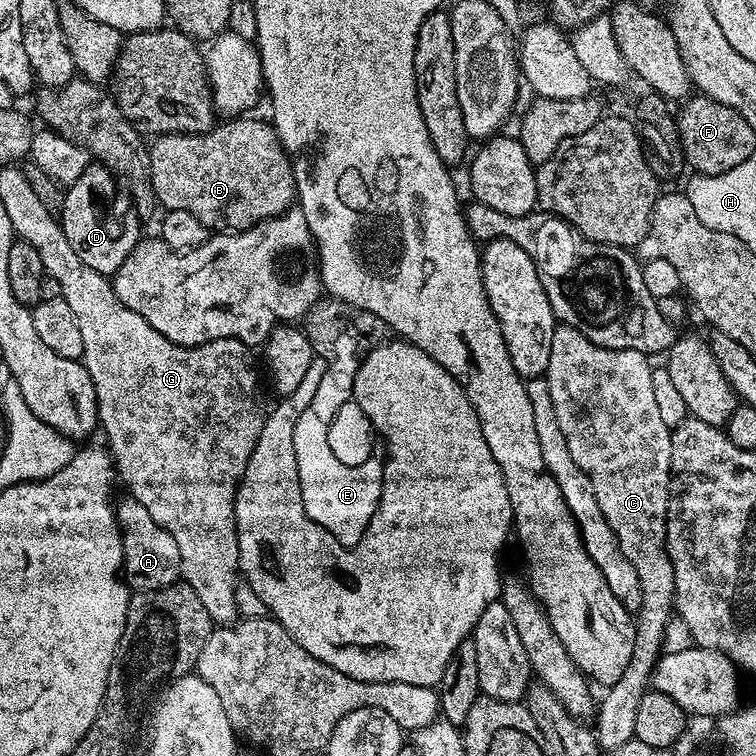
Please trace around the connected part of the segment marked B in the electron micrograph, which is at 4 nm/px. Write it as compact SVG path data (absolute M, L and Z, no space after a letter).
M225 119L209 132L202 134L166 134L151 141L150 170L156 203L167 211L186 210L216 234L242 232L264 220L280 216L293 207L296 183L292 177L292 163L281 146L276 131L267 119Z

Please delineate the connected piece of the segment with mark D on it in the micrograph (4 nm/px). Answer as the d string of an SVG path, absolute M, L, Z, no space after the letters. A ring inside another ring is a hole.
M99 162L89 163L87 170L82 174L82 178L78 178L72 184L67 185L64 205L58 217L62 230L66 234L66 242L70 242L70 246L74 246L74 254L78 254L78 258L82 258L82 262L86 262L86 266L90 266L90 270L98 270L107 277L111 277L119 270L122 262L126 262L126 254L130 254L130 250L134 250L136 243L142 239L141 217L137 216L136 209L132 206L131 196L127 194L119 196L116 193L116 184L118 188L117 177L109 172L103 164Z

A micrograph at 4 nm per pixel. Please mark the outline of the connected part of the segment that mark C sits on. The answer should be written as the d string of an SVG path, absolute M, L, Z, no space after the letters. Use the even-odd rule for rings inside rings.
M557 323L554 342L550 342L550 366L546 373L550 399L554 401L554 414L558 414L558 426L562 426L562 434L566 438L566 450L570 450L570 458L578 462L578 470L590 478L603 517L614 530L622 554L637 571L642 589L642 606L634 616L635 636L630 661L618 681L609 685L597 707L594 731L598 746L606 752L634 738L638 705L649 691L652 672L663 653L664 632L675 611L676 579L665 542L672 487L672 429L662 422L662 413L658 411L652 377L654 364L648 360L651 359L638 350L598 346L576 328Z

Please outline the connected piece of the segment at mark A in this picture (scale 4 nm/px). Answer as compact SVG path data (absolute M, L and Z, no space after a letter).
M130 495L115 505L116 520L120 523L122 546L124 547L124 567L122 579L132 592L153 592L168 588L181 579L180 555L174 538L154 518L150 518L150 510L142 506Z

